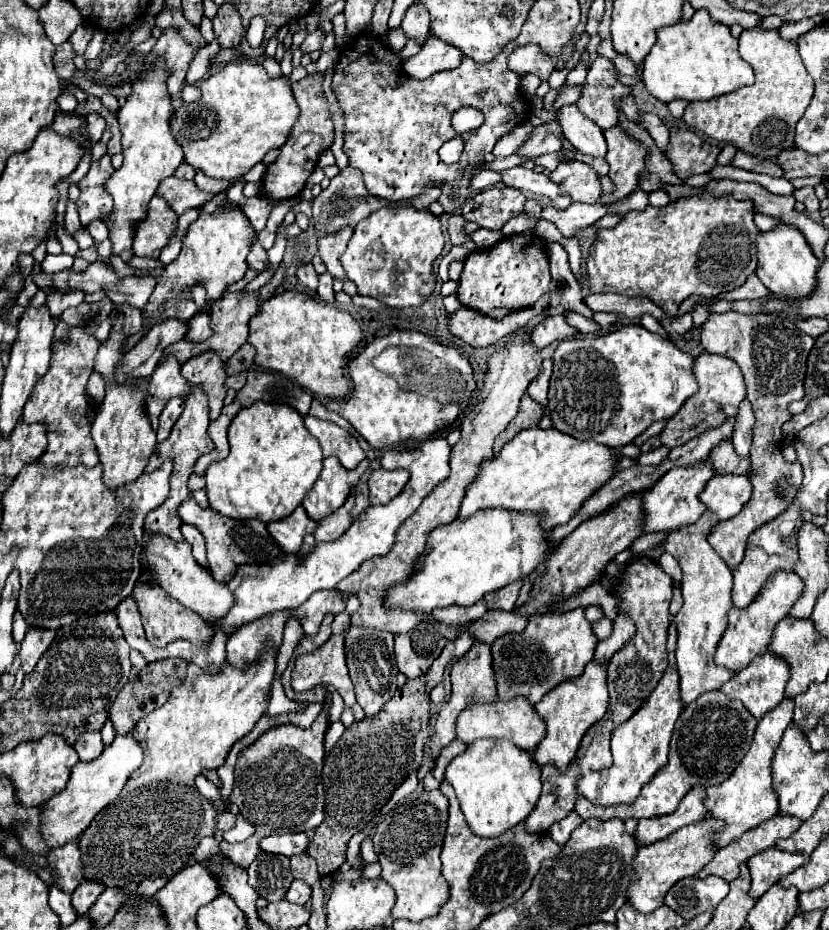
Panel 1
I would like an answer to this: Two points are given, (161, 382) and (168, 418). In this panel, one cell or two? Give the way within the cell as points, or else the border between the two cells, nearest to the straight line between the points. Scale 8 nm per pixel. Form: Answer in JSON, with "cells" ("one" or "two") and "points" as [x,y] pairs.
{"cells":"two","points":[[155,430],[158,428],[159,418],[164,407],[166,407],[166,403],[177,396],[185,398]]}

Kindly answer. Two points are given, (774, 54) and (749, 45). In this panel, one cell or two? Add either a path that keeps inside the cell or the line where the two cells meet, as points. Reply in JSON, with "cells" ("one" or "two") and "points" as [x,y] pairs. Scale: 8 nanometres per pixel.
{"cells":"one","points":[[760,54]]}

